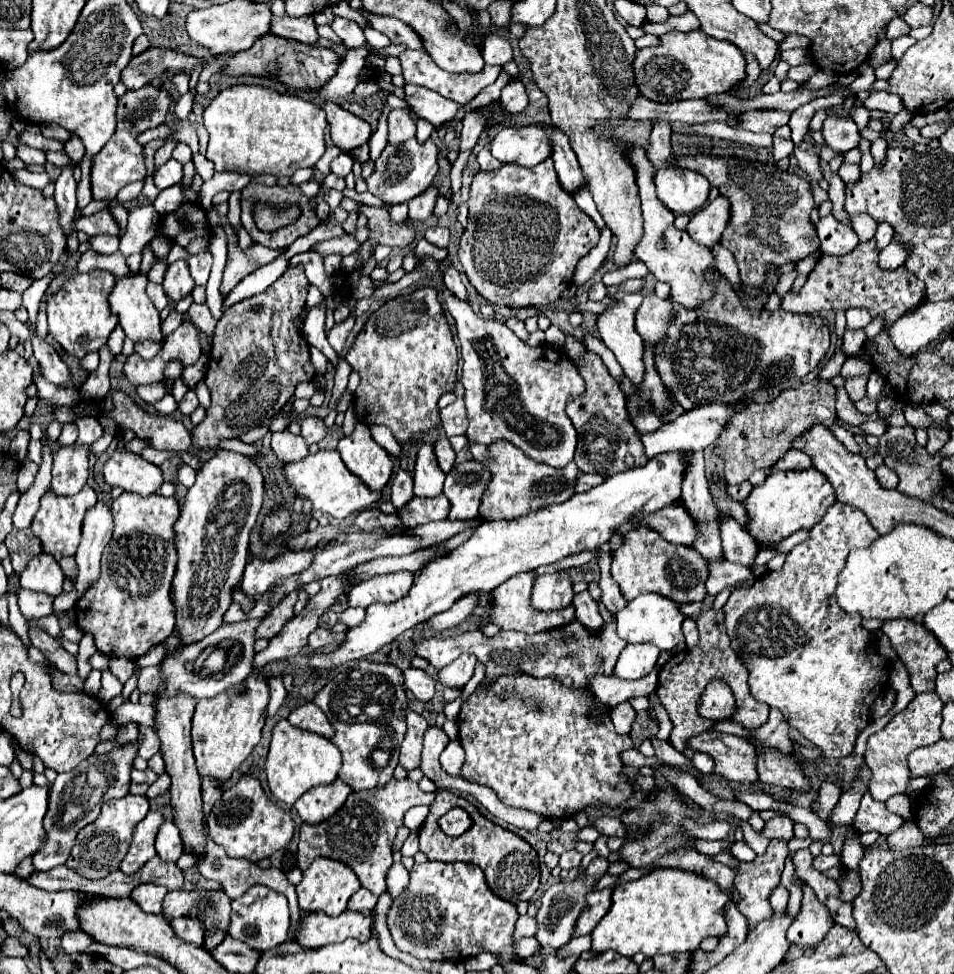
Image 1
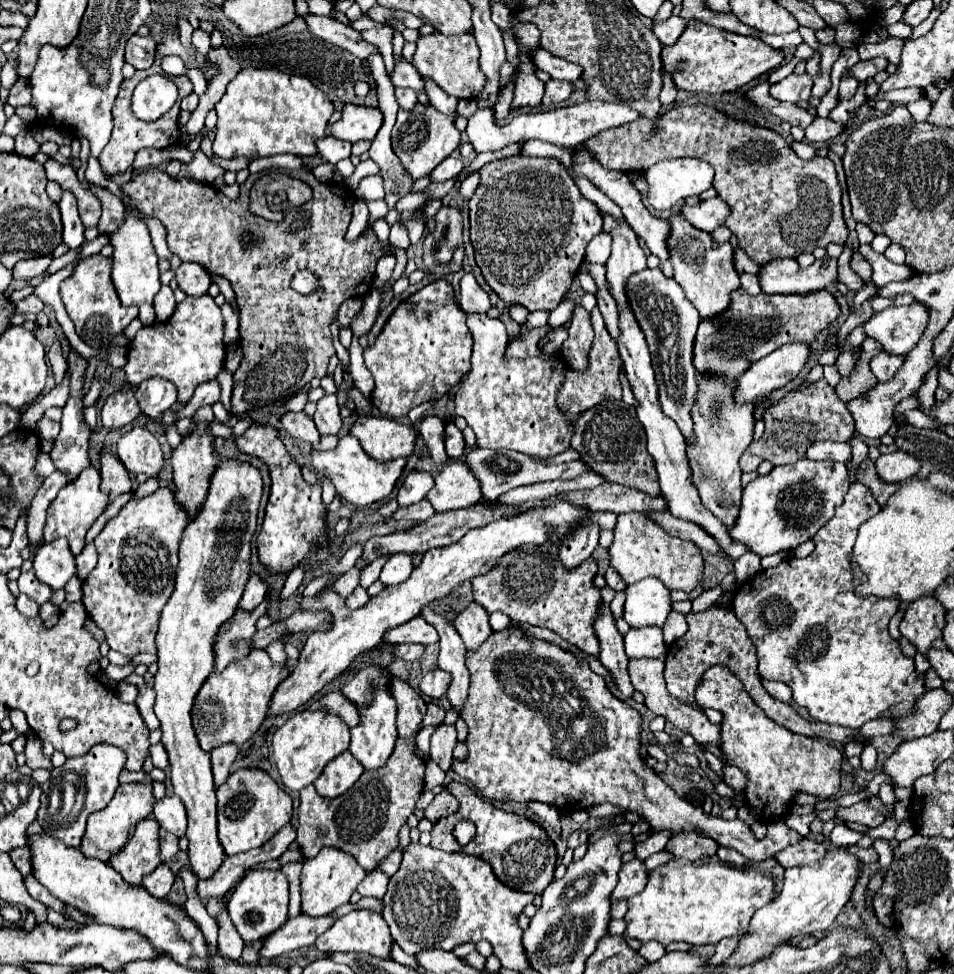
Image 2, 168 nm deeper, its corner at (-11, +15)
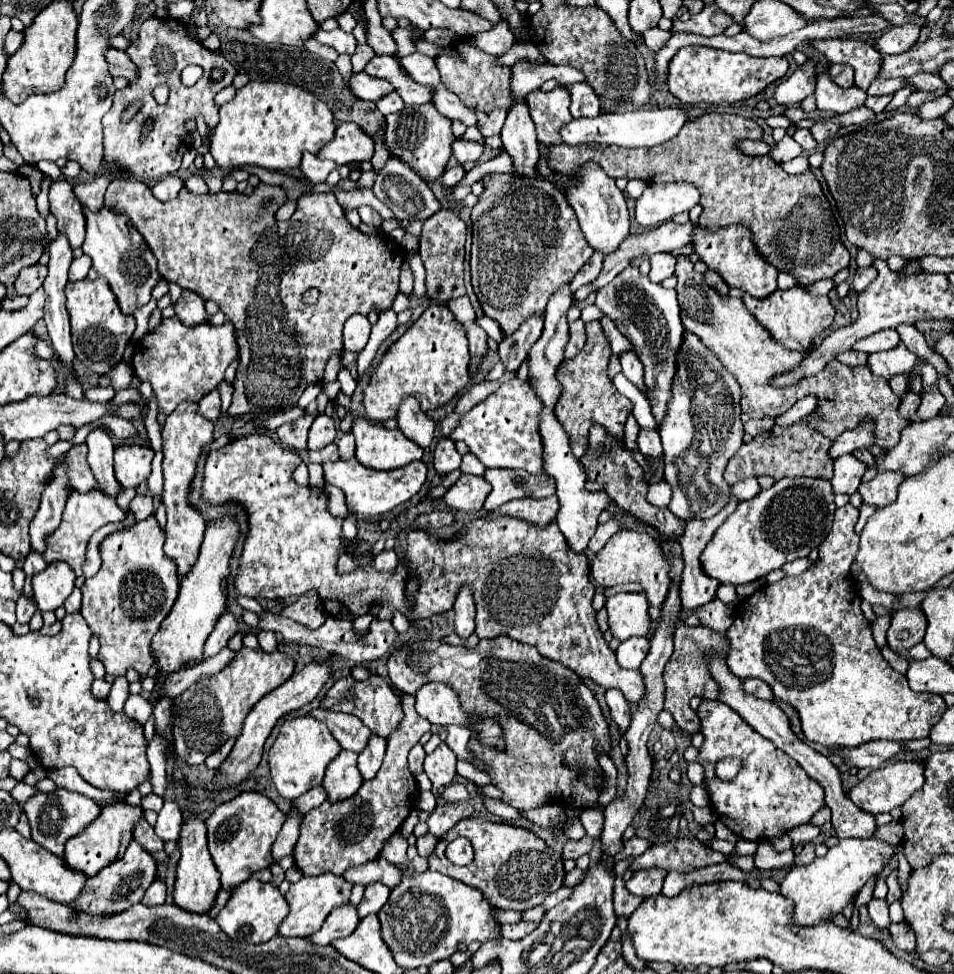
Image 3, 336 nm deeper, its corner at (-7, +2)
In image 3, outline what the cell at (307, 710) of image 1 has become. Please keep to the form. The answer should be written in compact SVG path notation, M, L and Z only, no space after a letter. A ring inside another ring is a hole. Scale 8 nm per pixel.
M312 709L310 715L318 721L322 721L330 733L336 737L336 741L340 741L342 749L360 753L364 749L364 745L368 743L370 737L370 729L364 727L364 723L348 713L336 713L336 711L328 711L328 709Z

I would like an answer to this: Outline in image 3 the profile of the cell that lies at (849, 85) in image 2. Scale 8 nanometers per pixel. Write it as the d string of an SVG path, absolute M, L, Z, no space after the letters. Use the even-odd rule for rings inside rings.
M830 65L830 77L842 89L850 89L854 85L854 69L850 65Z

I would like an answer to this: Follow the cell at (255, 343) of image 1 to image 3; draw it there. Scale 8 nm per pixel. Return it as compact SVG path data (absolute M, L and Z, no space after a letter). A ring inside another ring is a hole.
M116 179L108 185L104 199L108 209L128 215L134 229L138 229L158 259L158 271L166 281L178 283L204 299L216 301L222 313L236 327L240 367L234 379L234 397L228 415L276 415L294 407L308 385L322 381L324 365L334 349L342 349L344 321L354 313L368 315L372 307L378 311L392 307L394 295L398 293L396 277L400 277L400 267L404 263L404 249L390 237L366 235L354 229L332 193L302 195L290 221L276 221L270 225L266 219L256 219L256 213L252 213L252 203L264 201L270 201L270 211L266 211L266 215L272 217L272 205L278 203L280 207L286 203L286 191L278 185L266 183L260 183L248 195L236 191L220 195L192 195L188 189L182 189L176 199L162 203L152 195L146 183ZM308 287L318 287L320 291L316 305L302 305L300 301L302 291Z

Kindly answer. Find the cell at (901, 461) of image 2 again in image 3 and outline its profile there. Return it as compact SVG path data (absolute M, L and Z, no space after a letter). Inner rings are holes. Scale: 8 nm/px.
M884 471L878 473L872 481L866 481L860 485L860 495L862 501L868 505L876 507L886 507L896 501L896 493L900 483L906 479L904 473L894 473L894 471Z

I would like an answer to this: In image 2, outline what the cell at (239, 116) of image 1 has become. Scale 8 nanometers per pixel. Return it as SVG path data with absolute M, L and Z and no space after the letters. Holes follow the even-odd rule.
M244 68L226 88L226 94L216 104L216 138L214 138L214 154L220 158L264 158L264 156L276 156L276 154L296 154L300 158L314 156L316 146L314 142L318 138L326 136L328 120L334 112L334 104L328 100L328 96L318 90L308 78L284 74L274 68Z

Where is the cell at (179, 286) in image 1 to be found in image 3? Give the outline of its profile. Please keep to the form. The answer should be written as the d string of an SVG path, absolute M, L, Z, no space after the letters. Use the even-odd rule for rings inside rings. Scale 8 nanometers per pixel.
M188 289L182 291L174 309L176 309L176 317L180 321L184 321L184 325L198 325L200 321L208 321L208 313L204 309L204 299Z

